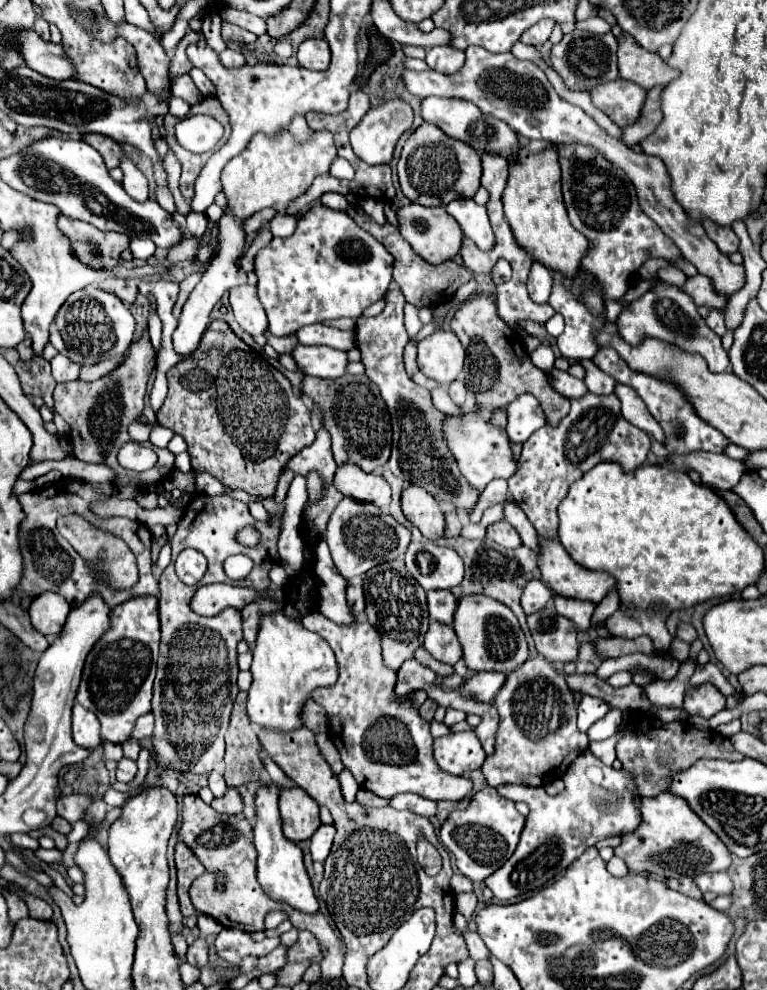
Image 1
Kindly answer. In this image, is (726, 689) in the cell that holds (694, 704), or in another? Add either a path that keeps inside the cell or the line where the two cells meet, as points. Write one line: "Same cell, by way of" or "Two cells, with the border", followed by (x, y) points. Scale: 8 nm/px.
Two cells, with the border (689, 685), (713, 684), (715, 687), (720, 688), (721, 693), (726, 698)

